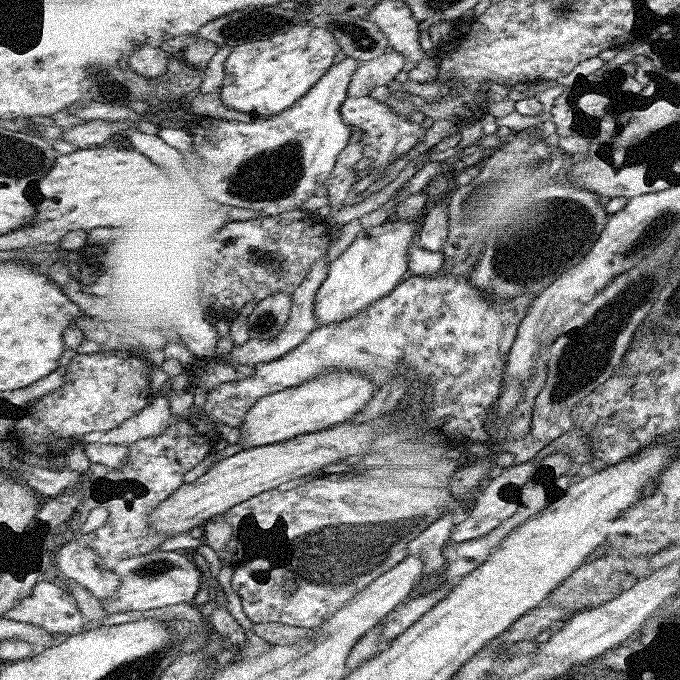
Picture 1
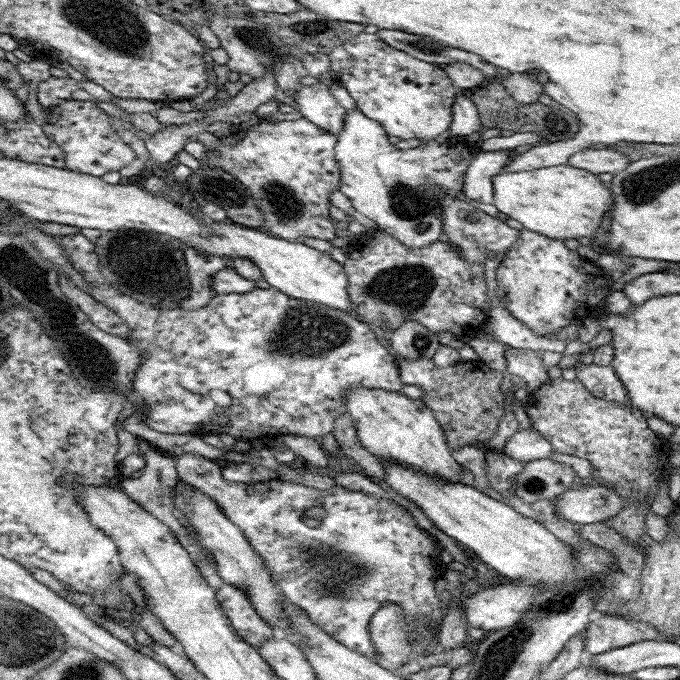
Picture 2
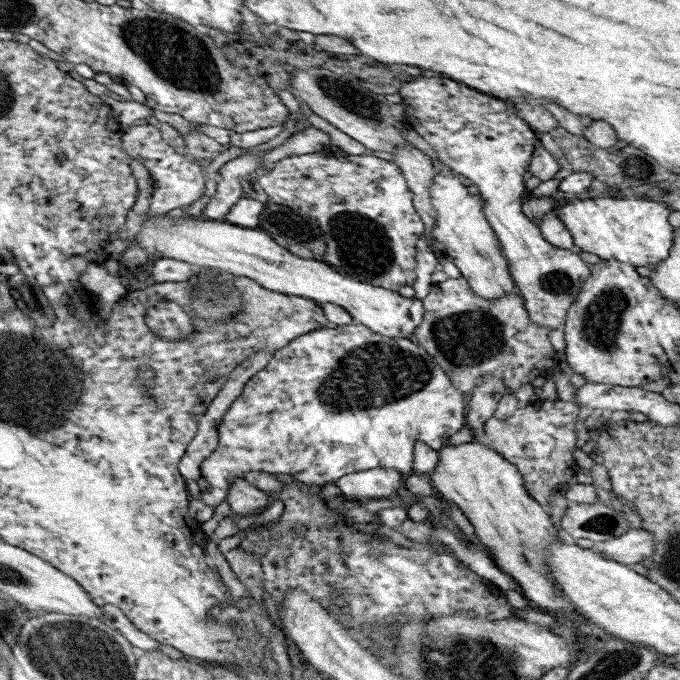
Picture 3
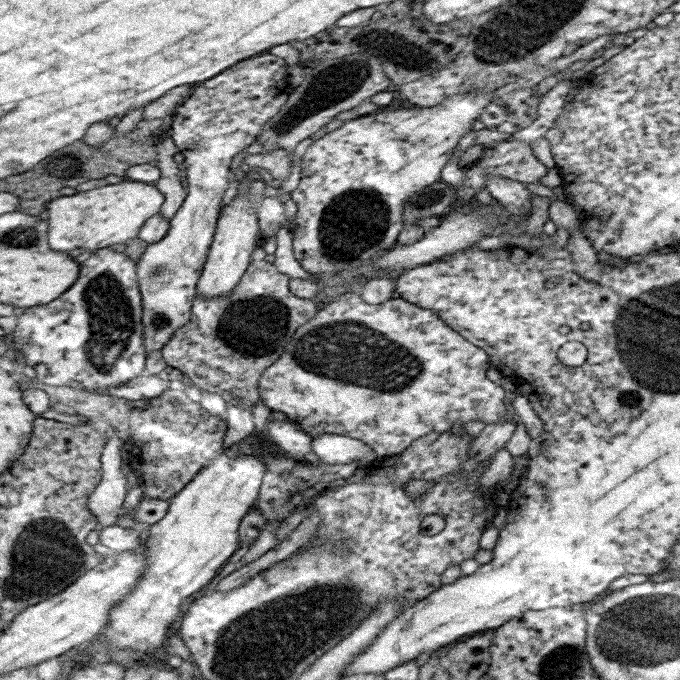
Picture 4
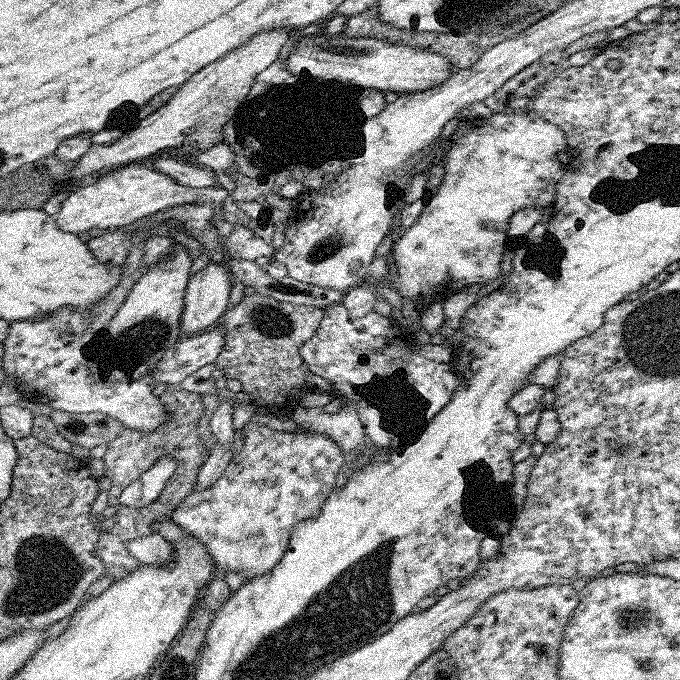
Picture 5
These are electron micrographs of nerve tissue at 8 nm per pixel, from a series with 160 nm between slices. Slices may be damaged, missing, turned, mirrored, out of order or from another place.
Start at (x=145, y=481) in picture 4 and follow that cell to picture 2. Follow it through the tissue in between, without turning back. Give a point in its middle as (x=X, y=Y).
(x=466, y=399)

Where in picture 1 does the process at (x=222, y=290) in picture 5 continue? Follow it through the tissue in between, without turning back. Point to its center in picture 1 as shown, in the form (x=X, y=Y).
(x=274, y=165)

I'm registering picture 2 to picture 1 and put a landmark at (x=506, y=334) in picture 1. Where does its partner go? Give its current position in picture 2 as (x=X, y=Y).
(x=179, y=341)

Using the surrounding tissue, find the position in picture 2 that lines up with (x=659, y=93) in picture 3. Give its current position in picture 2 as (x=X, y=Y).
(x=587, y=57)

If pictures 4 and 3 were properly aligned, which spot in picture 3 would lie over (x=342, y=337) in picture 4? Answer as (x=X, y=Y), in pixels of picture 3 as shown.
(x=381, y=362)

